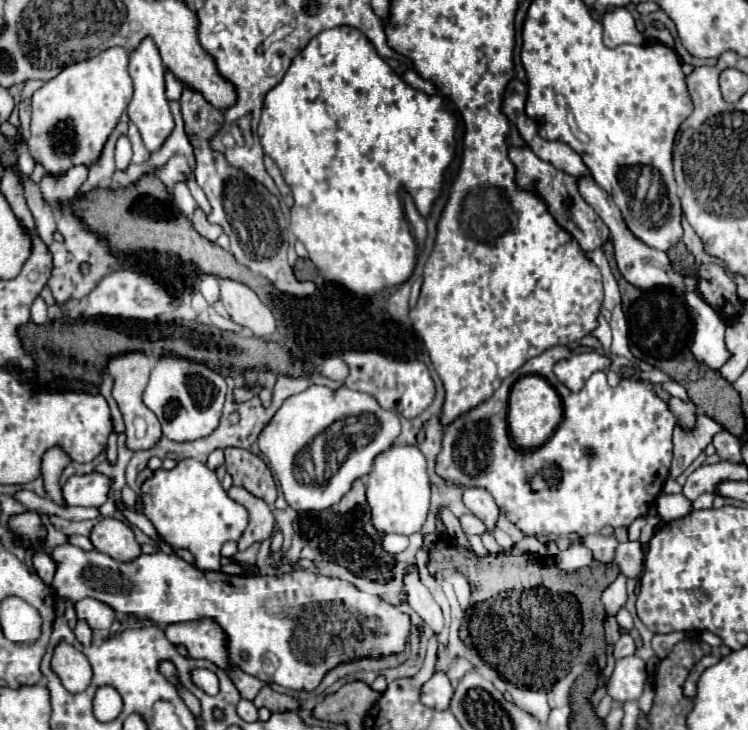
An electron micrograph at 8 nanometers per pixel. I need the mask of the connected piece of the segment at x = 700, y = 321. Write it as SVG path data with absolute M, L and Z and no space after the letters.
M685 294L685 302L695 318L695 336L691 344L691 352L699 362L705 362L709 368L719 370L729 352L723 342L725 320L711 308L699 294Z

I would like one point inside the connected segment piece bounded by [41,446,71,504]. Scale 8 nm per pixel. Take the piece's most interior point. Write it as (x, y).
(55, 460)

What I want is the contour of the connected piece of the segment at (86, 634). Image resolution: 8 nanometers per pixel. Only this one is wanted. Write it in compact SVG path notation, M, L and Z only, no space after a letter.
M79 620L77 626L75 626L75 636L77 636L77 640L79 640L83 646L89 646L89 644L91 644L91 628L89 628L89 624Z

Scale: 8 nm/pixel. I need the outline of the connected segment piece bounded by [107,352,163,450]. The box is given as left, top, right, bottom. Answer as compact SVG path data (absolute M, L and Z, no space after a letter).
M131 352L123 356L115 356L109 360L107 370L115 376L115 386L113 386L113 398L119 404L119 410L123 414L125 428L127 428L127 446L131 450L149 450L161 440L161 424L157 416L143 404L141 396L143 390L149 382L149 372L151 372L151 360L143 352Z

